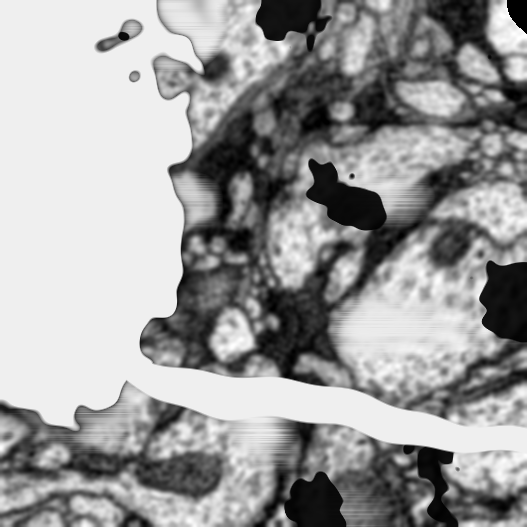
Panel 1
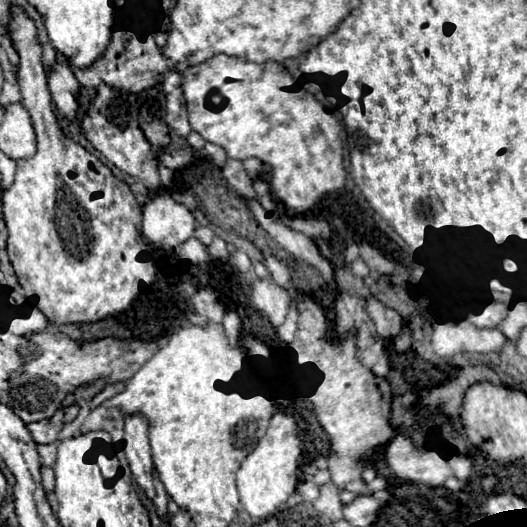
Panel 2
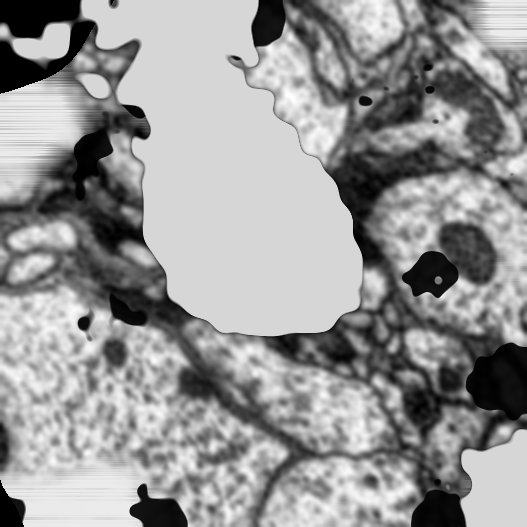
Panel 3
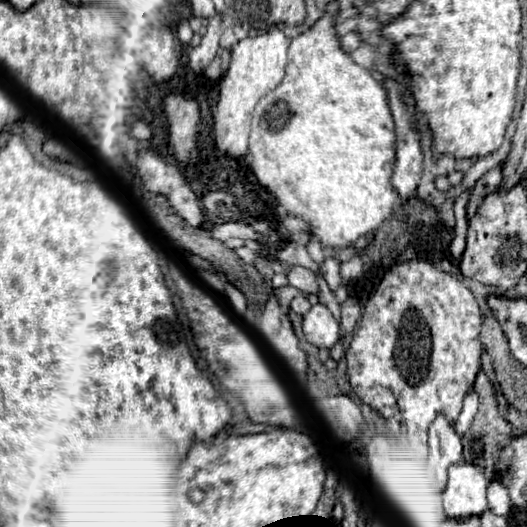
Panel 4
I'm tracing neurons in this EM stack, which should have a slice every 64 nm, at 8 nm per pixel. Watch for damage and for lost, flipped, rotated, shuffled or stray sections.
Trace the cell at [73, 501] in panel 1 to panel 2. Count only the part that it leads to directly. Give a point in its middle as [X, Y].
[15, 137]

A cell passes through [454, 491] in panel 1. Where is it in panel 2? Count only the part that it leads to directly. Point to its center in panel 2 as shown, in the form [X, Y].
[47, 478]

